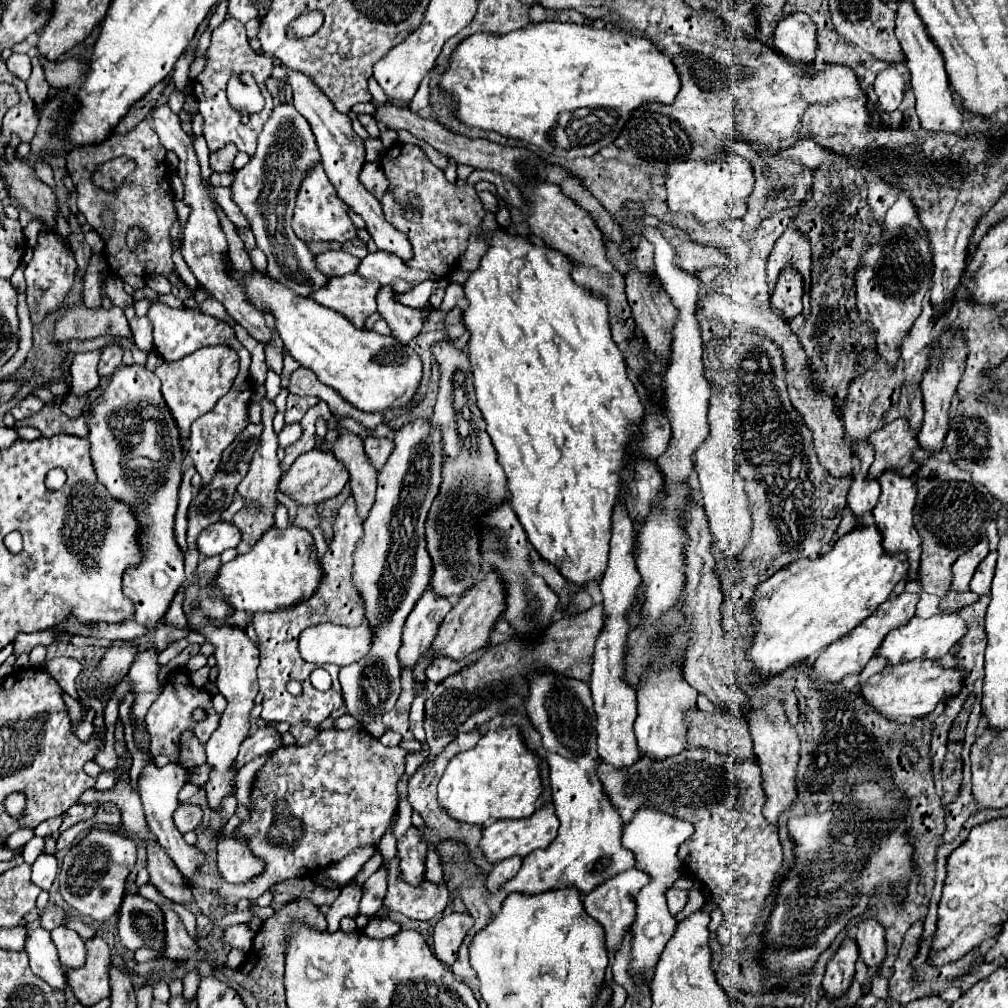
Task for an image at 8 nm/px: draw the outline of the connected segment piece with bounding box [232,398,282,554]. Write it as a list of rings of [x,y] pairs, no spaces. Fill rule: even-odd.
[[[268,398],[262,400],[262,424],[264,424],[264,432],[262,432],[262,442],[258,446],[258,450],[254,452],[254,458],[250,462],[250,470],[246,474],[246,478],[238,484],[238,494],[244,498],[244,506],[240,512],[236,512],[234,516],[234,524],[240,528],[242,532],[242,542],[238,544],[238,552],[244,554],[248,552],[250,548],[259,540],[258,532],[262,534],[264,528],[258,526],[258,524],[268,524],[268,528],[274,526],[274,512],[276,512],[276,506],[278,506],[278,500],[276,500],[276,488],[278,488],[278,480],[282,476],[282,470],[280,470],[280,460],[276,456],[276,450],[278,450],[278,438],[272,430],[272,418],[276,414],[276,406],[272,406],[272,402]]]

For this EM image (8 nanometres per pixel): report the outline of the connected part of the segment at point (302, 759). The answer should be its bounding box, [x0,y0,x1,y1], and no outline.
[220,726,408,908]

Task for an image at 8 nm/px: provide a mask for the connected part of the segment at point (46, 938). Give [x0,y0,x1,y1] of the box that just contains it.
[26,928,70,994]

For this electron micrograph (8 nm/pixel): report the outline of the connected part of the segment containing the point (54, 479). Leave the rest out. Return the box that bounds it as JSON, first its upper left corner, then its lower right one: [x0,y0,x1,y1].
[46,468,67,491]

